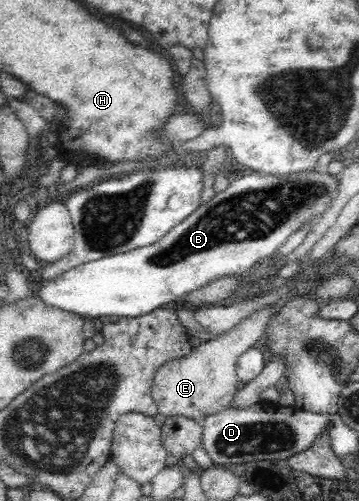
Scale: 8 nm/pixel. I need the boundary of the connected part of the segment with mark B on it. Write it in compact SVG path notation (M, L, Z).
M325 169L288 176L266 176L264 173L248 170L234 172L232 181L224 190L215 193L208 202L198 206L192 215L174 225L153 245L75 266L64 274L50 278L50 282L42 282L38 288L38 296L43 304L76 312L97 322L99 316L136 318L163 307L168 302L178 302L192 290L198 290L216 278L236 277L258 267L266 268L269 256L272 256L279 246L282 246L282 242L288 236L292 236L304 221L312 218L318 220L325 214L339 192L338 177Z

